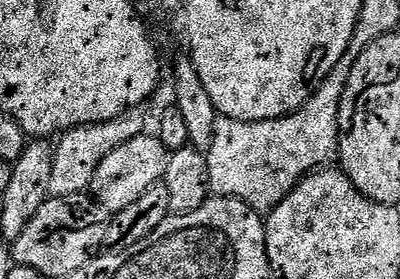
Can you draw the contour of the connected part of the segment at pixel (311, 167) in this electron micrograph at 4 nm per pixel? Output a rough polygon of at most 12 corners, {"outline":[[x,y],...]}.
{"outline":[[347,82],[269,121],[220,120],[211,193],[253,209],[281,204],[339,159]]}

